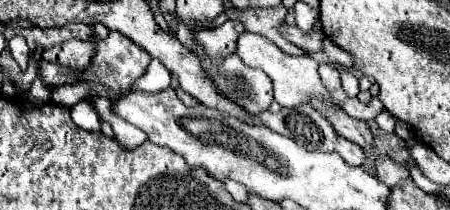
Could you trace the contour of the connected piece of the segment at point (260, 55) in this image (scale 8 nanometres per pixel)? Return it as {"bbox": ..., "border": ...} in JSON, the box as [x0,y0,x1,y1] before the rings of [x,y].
{"bbox":[238,33,332,107],"border":[[[242,33],[240,39],[238,39],[238,55],[240,59],[246,63],[246,65],[252,65],[252,67],[260,67],[264,69],[272,83],[274,83],[274,99],[282,105],[282,107],[298,107],[302,103],[306,103],[308,95],[322,95],[326,99],[332,101],[330,93],[326,91],[326,87],[322,85],[320,81],[320,75],[318,75],[318,61],[310,55],[302,55],[302,57],[292,57],[292,55],[286,55],[282,53],[274,43],[270,43],[266,37],[262,35],[256,35],[256,33]]]}

